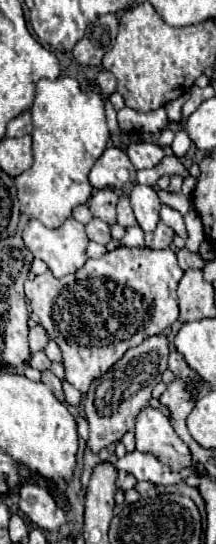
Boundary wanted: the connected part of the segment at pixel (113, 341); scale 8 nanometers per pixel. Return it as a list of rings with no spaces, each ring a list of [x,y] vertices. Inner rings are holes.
[[[121,245],[107,251],[101,259],[87,259],[87,263],[73,275],[57,279],[47,271],[33,281],[25,281],[25,297],[29,299],[31,311],[39,317],[49,337],[63,353],[65,381],[81,393],[87,393],[89,383],[113,367],[129,347],[141,345],[145,339],[163,333],[177,321],[179,307],[175,291],[181,277],[183,269],[177,265],[177,257],[171,249],[129,249]]]

